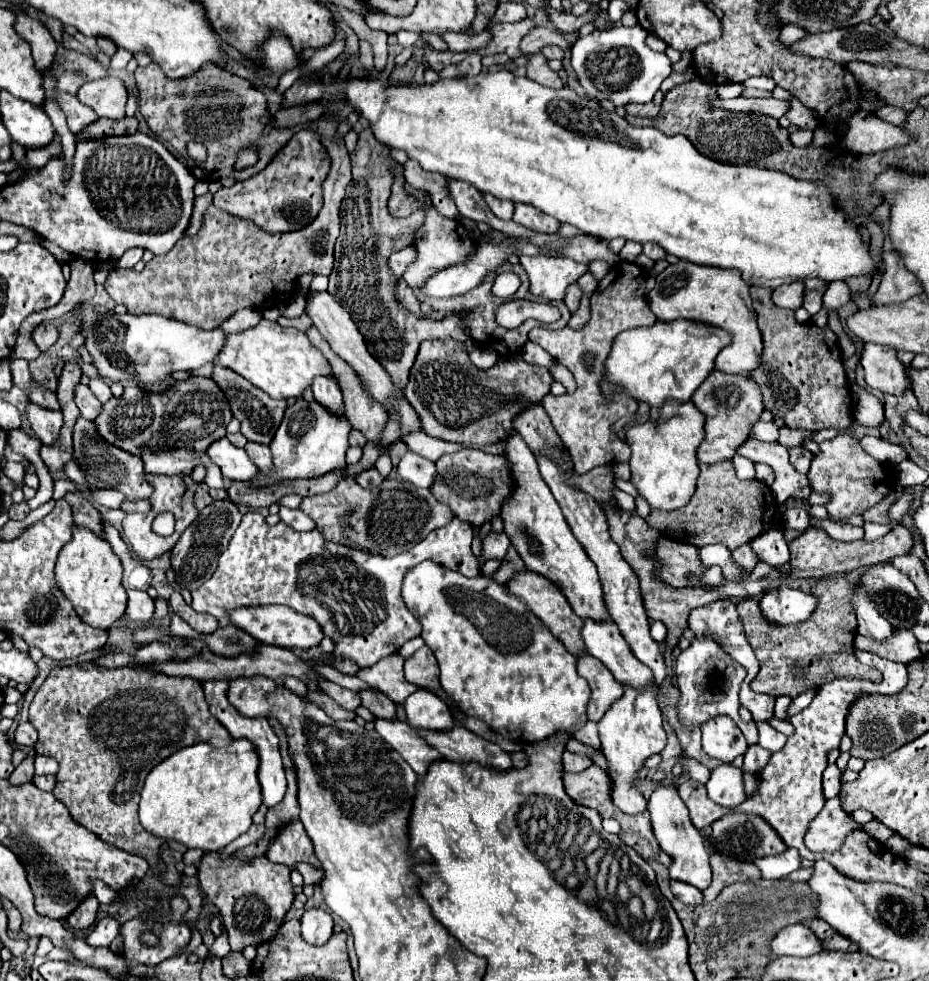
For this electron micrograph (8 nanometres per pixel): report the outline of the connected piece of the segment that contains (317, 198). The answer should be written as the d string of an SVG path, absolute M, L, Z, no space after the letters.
M298 130L272 162L248 180L236 182L232 192L222 187L213 195L213 205L232 216L252 220L258 228L276 234L308 226L322 208L322 182L330 172L330 158L312 130Z

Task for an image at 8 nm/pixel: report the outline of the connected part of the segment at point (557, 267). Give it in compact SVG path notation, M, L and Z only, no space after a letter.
M520 256L520 264L528 274L530 292L546 300L564 300L566 288L588 270L586 264L572 258L550 256Z

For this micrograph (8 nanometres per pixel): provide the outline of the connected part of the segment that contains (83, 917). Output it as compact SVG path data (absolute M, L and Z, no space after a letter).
M96 896L86 898L68 918L66 924L70 930L88 930L96 922L96 910L98 910L98 900Z

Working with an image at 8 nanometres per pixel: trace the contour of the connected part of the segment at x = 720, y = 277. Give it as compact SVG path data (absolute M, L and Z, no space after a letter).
M686 260L668 266L656 276L656 284L648 294L648 306L658 320L670 322L678 318L690 318L724 328L732 334L732 344L726 346L718 358L716 368L726 374L750 374L760 366L762 334L756 324L756 312L752 310L750 286L742 280L738 270L718 270L712 266L694 266Z

